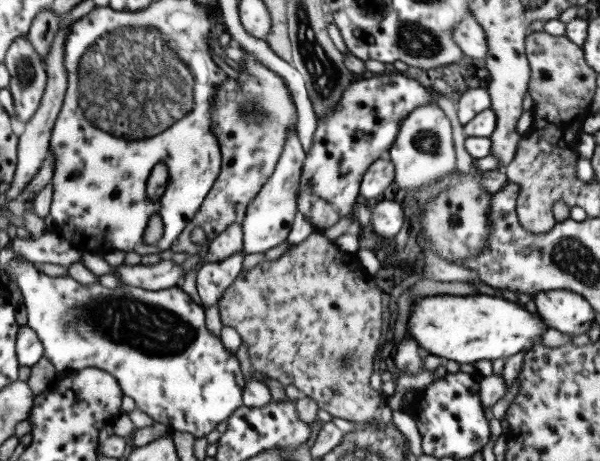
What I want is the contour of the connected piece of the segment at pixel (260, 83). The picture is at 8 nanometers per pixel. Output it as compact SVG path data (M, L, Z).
M243 51L246 57L244 63L240 63L243 68L242 72L238 72L240 77L234 81L226 76L226 81L212 101L210 111L210 128L222 153L221 171L194 218L172 243L170 249L174 253L196 255L200 252L201 246L190 239L194 228L202 228L210 244L230 224L241 224L250 202L275 171L288 134L292 130L297 132L298 111L286 83L278 74L262 65L262 61L258 61L251 52Z

